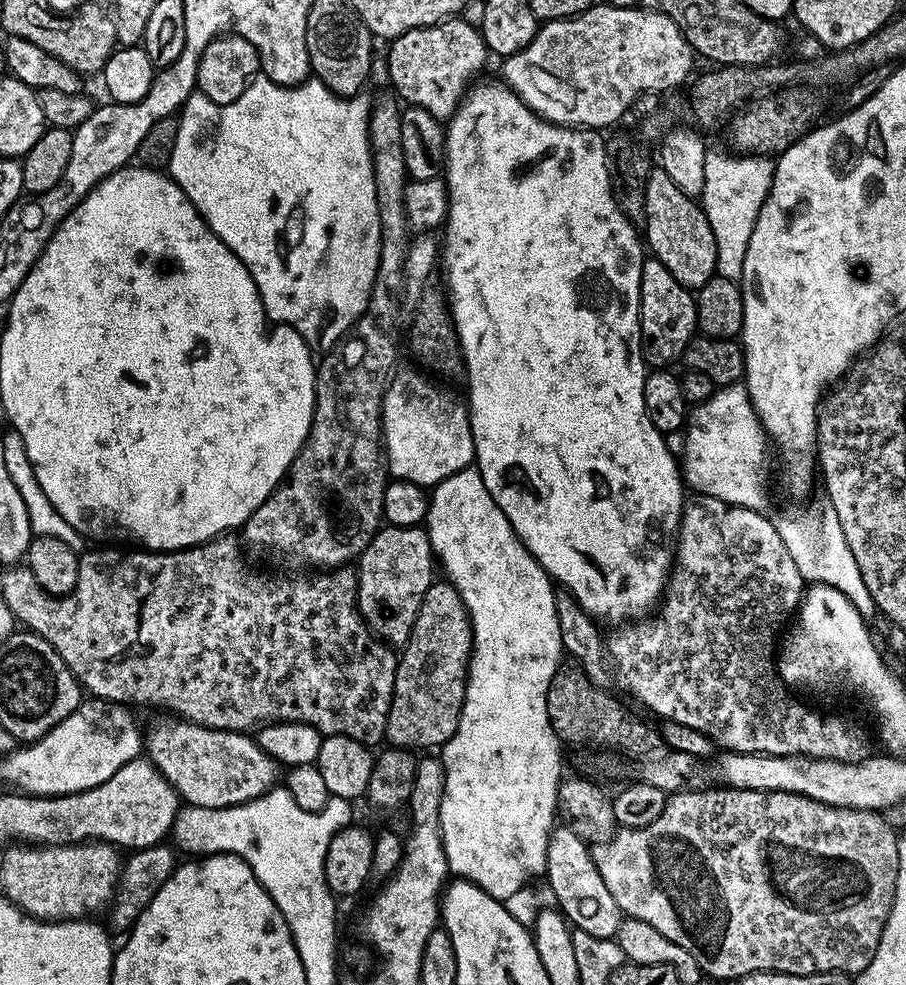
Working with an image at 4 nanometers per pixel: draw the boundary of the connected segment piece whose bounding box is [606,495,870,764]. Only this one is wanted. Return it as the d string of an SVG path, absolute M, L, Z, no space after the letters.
M697 495L692 499L685 503L684 513L680 515L680 530L674 537L674 563L666 584L668 593L663 597L658 611L631 622L621 623L613 627L616 629L612 633L607 633L606 651L610 664L615 675L616 672L620 675L625 690L634 699L641 700L654 715L660 716L661 721L673 720L682 726L692 727L712 739L713 745L720 747L721 744L721 749L729 752L757 752L767 756L819 756L822 760L841 760L847 764L857 764L860 760L867 759L870 755L868 736L854 721L847 720L844 716L823 716L820 712L811 712L802 701L791 696L793 693L789 685L780 679L774 667L774 649L778 644L776 635L780 631L783 633L786 625L795 617L806 591L806 582L802 574L798 574L798 566L794 566L794 558L790 558L790 550L786 550L786 542L782 542L775 523L771 519L768 521L764 512L727 504L718 498Z

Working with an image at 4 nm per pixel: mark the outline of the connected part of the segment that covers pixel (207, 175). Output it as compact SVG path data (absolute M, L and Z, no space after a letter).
M253 78L242 95L229 104L210 102L210 98L196 90L178 113L178 138L166 165L172 179L184 191L186 198L190 198L192 205L200 211L200 217L207 222L212 233L243 262L246 270L250 270L250 278L254 278L258 294L264 303L265 317L277 325L292 328L312 350L334 347L344 333L367 312L368 299L372 297L372 287L378 270L380 219L372 169L372 147L368 141L370 108L361 100L335 96L322 81L315 78L309 78L293 88L286 88L267 78Z

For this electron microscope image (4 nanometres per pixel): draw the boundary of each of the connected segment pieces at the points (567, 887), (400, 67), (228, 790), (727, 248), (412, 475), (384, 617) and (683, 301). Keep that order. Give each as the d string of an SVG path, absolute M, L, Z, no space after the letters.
M567 826L553 827L548 842L546 886L554 894L555 907L564 913L564 919L575 931L594 934L594 938L613 938L622 927L622 913L614 894L606 890L602 874L594 862L589 845Z
M449 18L425 28L412 28L387 45L388 80L396 87L395 95L405 105L430 110L441 122L451 120L456 105L473 83L472 75L482 71L484 63L490 60L479 27L473 21L471 24L460 19L464 18Z
M183 718L175 722L176 725L160 724L149 732L147 729L142 748L147 759L163 774L166 782L170 782L185 805L194 808L229 808L265 796L271 788L277 787L276 764L251 740L251 735L243 732L219 732L217 728L190 724Z
M709 151L706 158L706 174L702 207L714 230L714 242L718 250L716 271L719 275L739 281L742 262L746 262L746 246L750 246L750 234L754 234L754 222L762 210L762 202L772 185L773 161L764 154L732 154Z
M415 367L402 368L389 379L388 389L384 391L384 451L388 471L396 480L435 486L441 484L450 474L473 463L476 447L472 441L472 421L468 419L468 410L463 399L459 400L454 393L439 388L431 375Z
M384 526L377 531L366 550L358 557L356 606L369 628L392 646L408 643L426 590L434 583L434 553L423 527L396 528Z
M645 263L644 277L640 283L640 350L645 365L664 370L684 355L686 346L692 341L696 327L696 297L689 289L683 288L671 274L664 271L662 264Z

